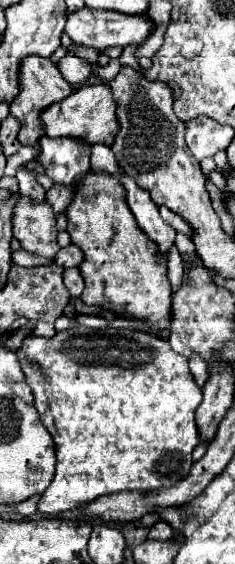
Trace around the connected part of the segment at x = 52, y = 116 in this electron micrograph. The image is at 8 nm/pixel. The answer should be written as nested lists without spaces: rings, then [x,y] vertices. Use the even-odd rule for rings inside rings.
[[[108,84],[96,86],[82,86],[80,90],[72,92],[58,104],[52,104],[46,112],[42,112],[42,122],[46,126],[46,136],[72,136],[80,138],[88,144],[114,144],[114,136],[118,134],[118,120],[116,120],[116,100]]]

